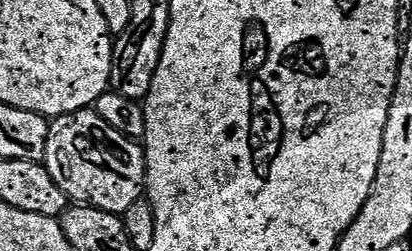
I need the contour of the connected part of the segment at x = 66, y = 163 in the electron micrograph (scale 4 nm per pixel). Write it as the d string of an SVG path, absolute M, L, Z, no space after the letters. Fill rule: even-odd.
M95 108L80 109L77 113L63 113L51 122L48 130L48 143L44 152L44 166L50 171L54 183L62 187L73 202L92 205L102 211L123 214L134 203L141 200L146 189L146 166L144 147L139 140L122 135L97 115Z

